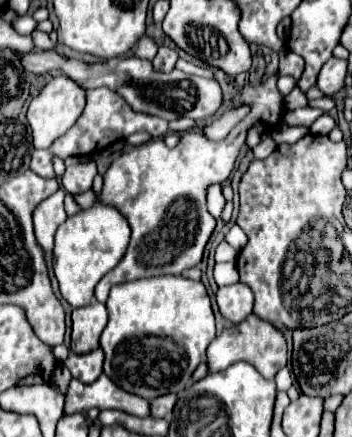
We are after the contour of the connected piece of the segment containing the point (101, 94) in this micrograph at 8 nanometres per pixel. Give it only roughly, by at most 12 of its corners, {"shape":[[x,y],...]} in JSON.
{"shape":[[108,88],[85,90],[78,122],[30,170],[52,178],[54,158],[86,156],[138,130],[164,138],[168,122],[134,112]]}

